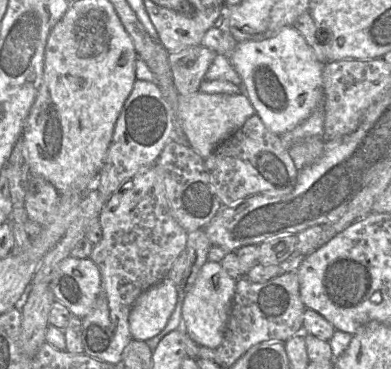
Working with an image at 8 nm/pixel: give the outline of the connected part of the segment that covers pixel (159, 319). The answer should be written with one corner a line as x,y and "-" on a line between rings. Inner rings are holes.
168,277
145,290
134,302
129,315
133,339
147,341
167,325
177,303
177,286

